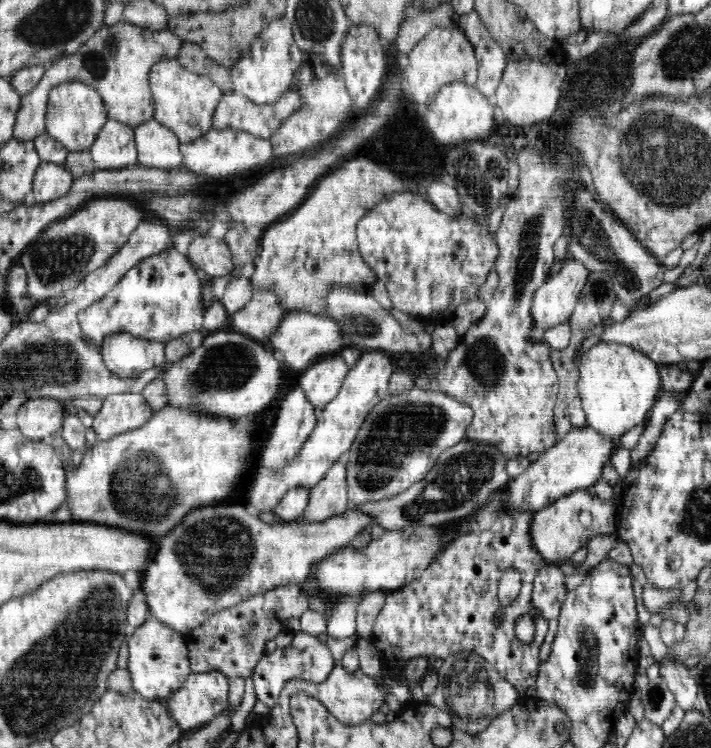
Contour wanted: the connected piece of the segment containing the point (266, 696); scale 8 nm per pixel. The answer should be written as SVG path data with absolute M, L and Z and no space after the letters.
M300 632L294 634L291 644L286 648L277 648L273 652L265 653L257 662L253 672L254 692L256 701L259 700L273 709L278 705L280 694L284 690L284 685L292 679L302 679L304 683L324 682L325 678L332 672L334 659L327 644L322 644L318 638L310 634Z

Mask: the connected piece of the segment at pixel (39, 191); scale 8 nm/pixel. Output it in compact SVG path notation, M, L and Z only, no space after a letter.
M41 162L33 180L33 194L38 203L47 203L70 192L74 178L63 165Z

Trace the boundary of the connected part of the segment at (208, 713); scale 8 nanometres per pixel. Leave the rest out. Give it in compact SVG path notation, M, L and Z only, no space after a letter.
M210 670L206 674L192 671L180 690L176 690L168 699L160 702L166 702L167 713L182 731L201 728L228 707L229 682L227 676L217 670Z

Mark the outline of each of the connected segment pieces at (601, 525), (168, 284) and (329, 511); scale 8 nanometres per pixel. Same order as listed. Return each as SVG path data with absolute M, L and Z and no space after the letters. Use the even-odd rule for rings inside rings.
M580 489L552 504L544 506L533 514L529 535L532 539L532 550L546 559L548 564L563 564L572 559L576 550L586 546L597 534L613 534L617 532L616 508L600 498Z
M172 246L158 254L143 258L135 267L123 274L116 286L113 286L108 294L104 295L104 298L93 302L88 308L78 313L77 317L81 333L87 340L87 344L90 346L93 344L97 350L101 350L104 338L110 334L116 334L117 331L125 331L136 338L164 343L170 342L182 334L205 331L202 326L205 311L204 305L202 305L201 280L192 261L189 260L187 253L180 252Z
M346 455L338 459L326 472L324 478L311 488L310 498L301 522L322 522L352 508L348 498Z

